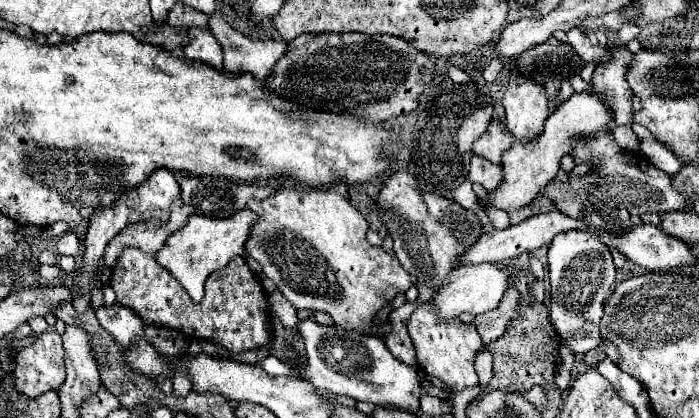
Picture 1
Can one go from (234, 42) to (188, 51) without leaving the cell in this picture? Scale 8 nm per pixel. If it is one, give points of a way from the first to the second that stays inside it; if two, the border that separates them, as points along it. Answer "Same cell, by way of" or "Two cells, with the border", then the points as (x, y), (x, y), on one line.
Two cells, with the border (210, 29), (213, 33), (213, 36), (215, 36), (216, 41), (221, 45), (221, 50), (223, 51), (222, 71)

